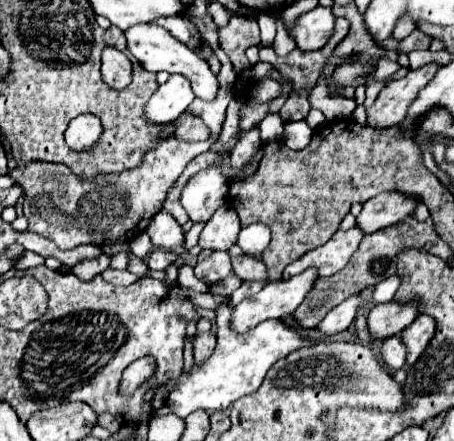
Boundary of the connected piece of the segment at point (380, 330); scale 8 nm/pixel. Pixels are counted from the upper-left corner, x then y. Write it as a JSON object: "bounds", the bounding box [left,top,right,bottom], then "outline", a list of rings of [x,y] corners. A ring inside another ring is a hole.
{"bounds":[367,299,419,339],"outline":[[[409,299],[407,303],[389,301],[375,305],[367,315],[369,331],[375,339],[387,339],[389,335],[399,335],[407,325],[419,315],[419,299]]]}

